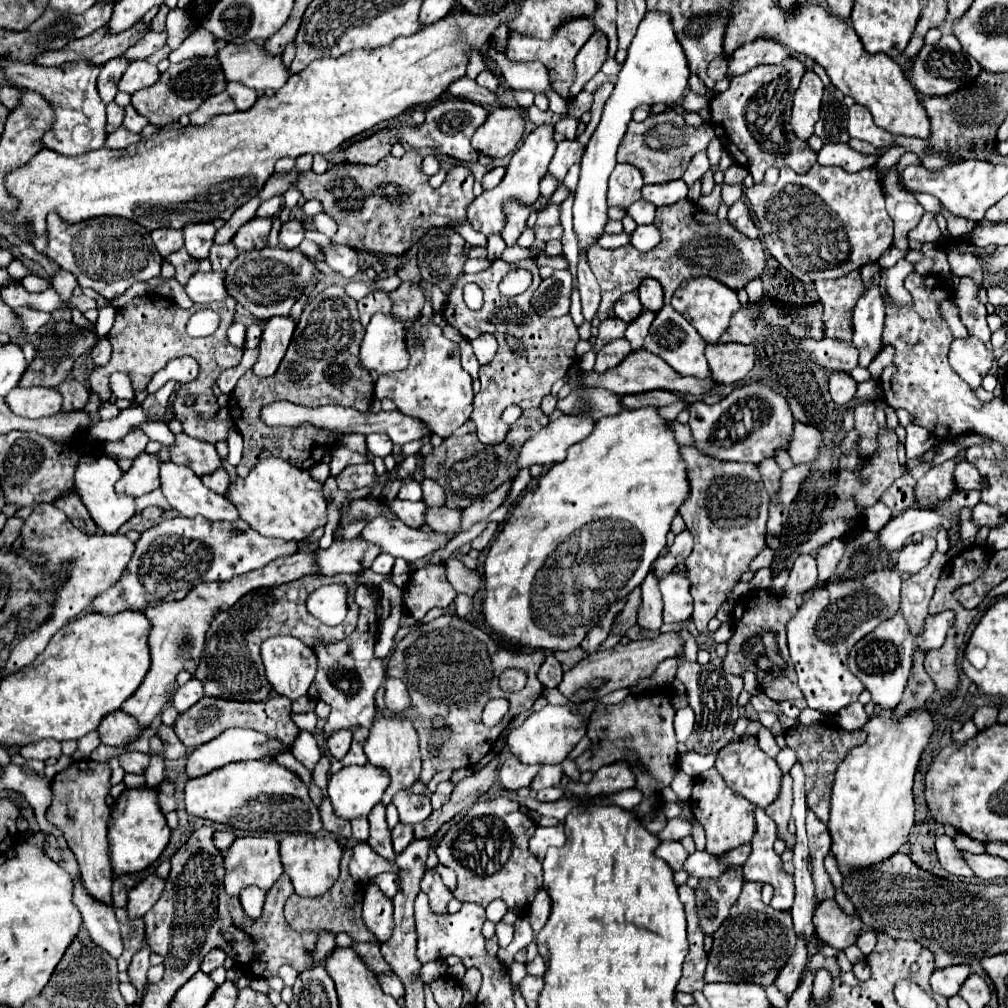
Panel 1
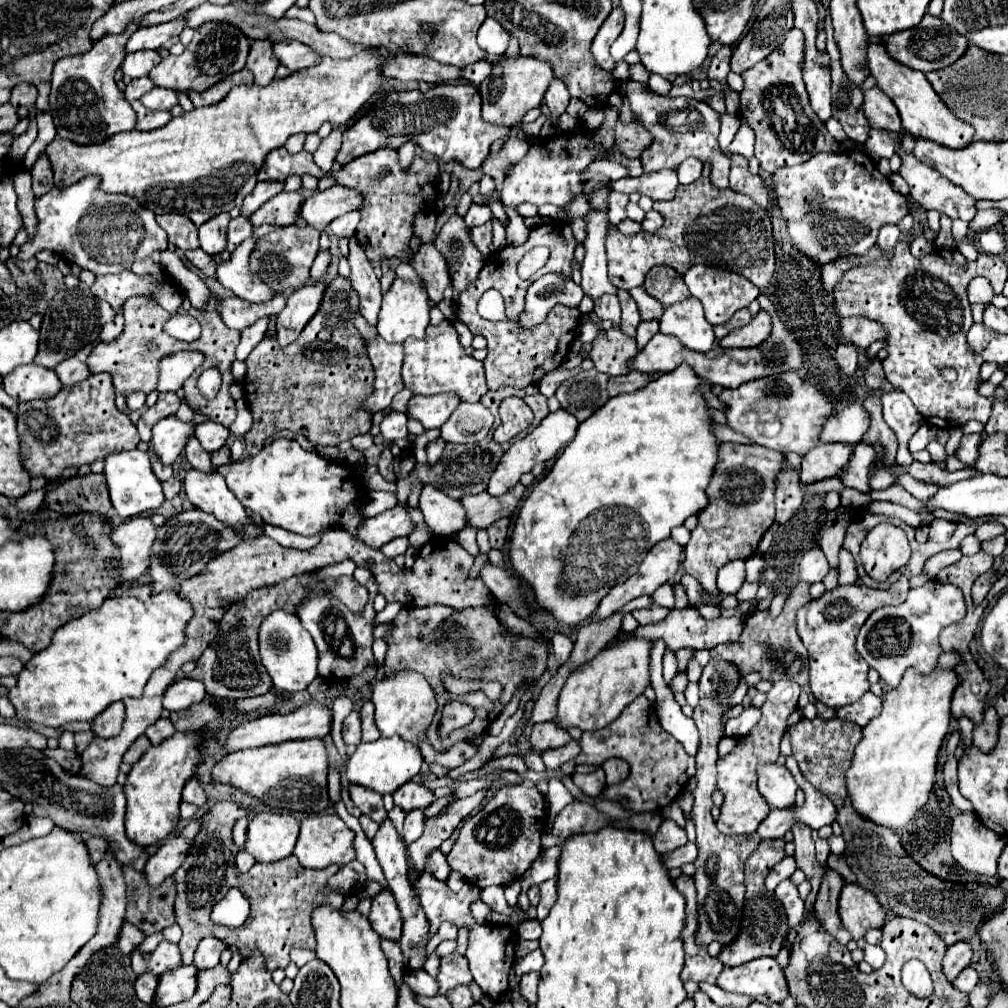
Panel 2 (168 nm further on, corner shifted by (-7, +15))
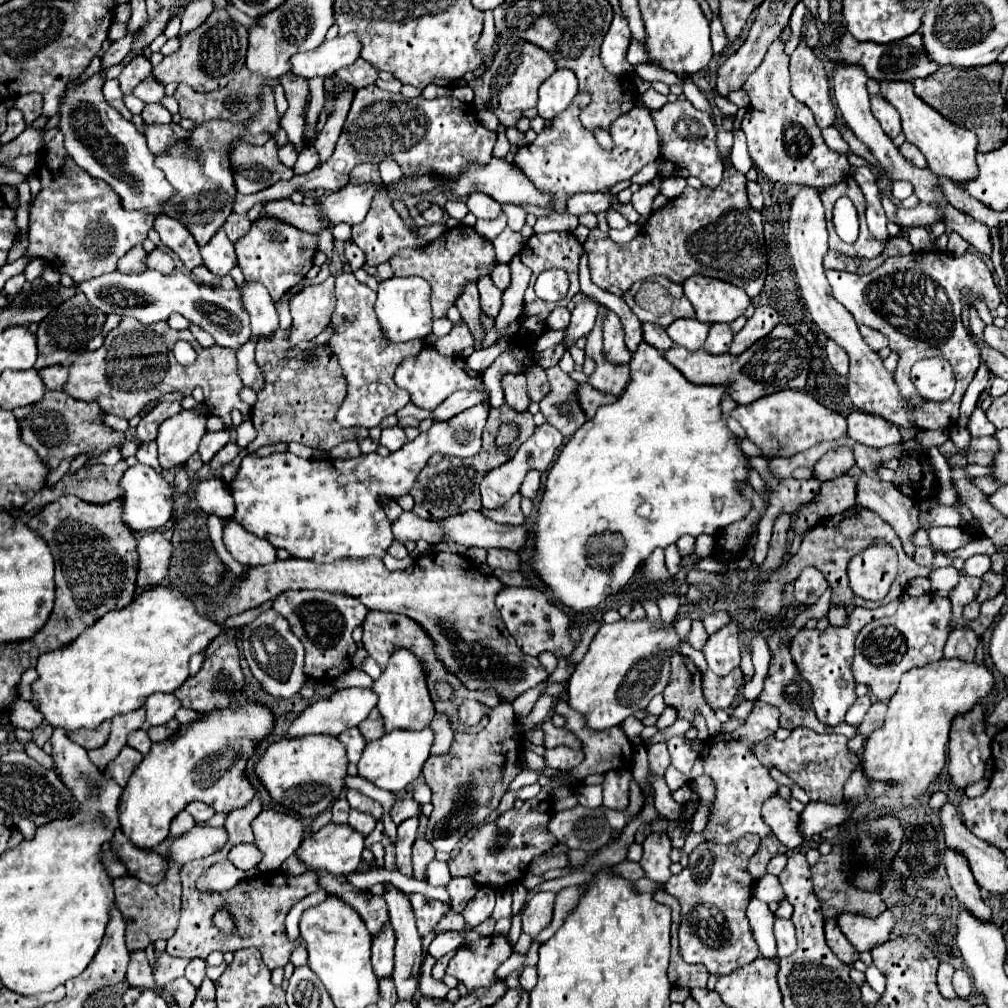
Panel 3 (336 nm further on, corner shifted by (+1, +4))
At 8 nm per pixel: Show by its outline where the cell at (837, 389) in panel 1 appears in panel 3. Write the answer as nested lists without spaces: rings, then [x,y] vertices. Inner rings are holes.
[[[828,340],[826,352],[828,352],[828,360],[830,360],[832,368],[834,368],[840,376],[846,376],[846,374],[848,374],[848,354],[844,352],[844,348],[840,348],[834,340]]]

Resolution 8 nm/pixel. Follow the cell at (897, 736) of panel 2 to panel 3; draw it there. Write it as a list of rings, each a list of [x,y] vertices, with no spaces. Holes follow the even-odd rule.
[[[958,658],[938,660],[920,668],[908,670],[898,686],[898,692],[888,704],[886,722],[872,732],[862,750],[864,772],[876,780],[896,780],[900,788],[892,788],[884,800],[874,804],[878,816],[898,816],[936,780],[946,764],[946,746],[950,726],[956,714],[970,712],[984,696],[992,692],[996,678],[986,664],[962,662]]]

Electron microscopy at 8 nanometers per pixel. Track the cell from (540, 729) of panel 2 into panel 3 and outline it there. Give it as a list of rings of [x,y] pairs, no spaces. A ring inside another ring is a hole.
[[[550,720],[542,724],[542,730],[546,734],[546,748],[556,748],[560,744],[568,744],[570,748],[582,748],[582,742],[578,740],[578,736],[574,736],[574,732],[568,732],[566,728],[556,728]]]

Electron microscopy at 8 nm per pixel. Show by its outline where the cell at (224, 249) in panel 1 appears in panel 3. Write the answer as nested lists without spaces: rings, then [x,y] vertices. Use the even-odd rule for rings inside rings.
[[[232,212],[230,216],[228,216],[228,220],[224,222],[224,232],[228,234],[228,238],[232,240],[232,242],[236,242],[240,236],[244,236],[246,232],[248,232],[248,228],[250,228],[250,218],[248,218],[248,214],[236,214],[236,212]]]

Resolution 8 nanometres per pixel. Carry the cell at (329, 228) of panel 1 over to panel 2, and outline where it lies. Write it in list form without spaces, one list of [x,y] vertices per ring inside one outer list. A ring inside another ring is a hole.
[[[350,211],[350,213],[344,213],[340,217],[336,217],[332,223],[330,223],[330,231],[338,237],[352,237],[356,233],[356,225],[360,221],[360,213],[358,211]]]

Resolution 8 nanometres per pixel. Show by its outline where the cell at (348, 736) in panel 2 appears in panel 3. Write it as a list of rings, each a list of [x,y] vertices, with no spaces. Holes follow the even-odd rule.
[[[348,728],[348,732],[342,732],[340,736],[340,742],[346,746],[346,752],[348,752],[348,760],[352,764],[358,764],[360,756],[362,756],[362,750],[366,746],[366,740],[364,736],[360,734],[358,728]]]

